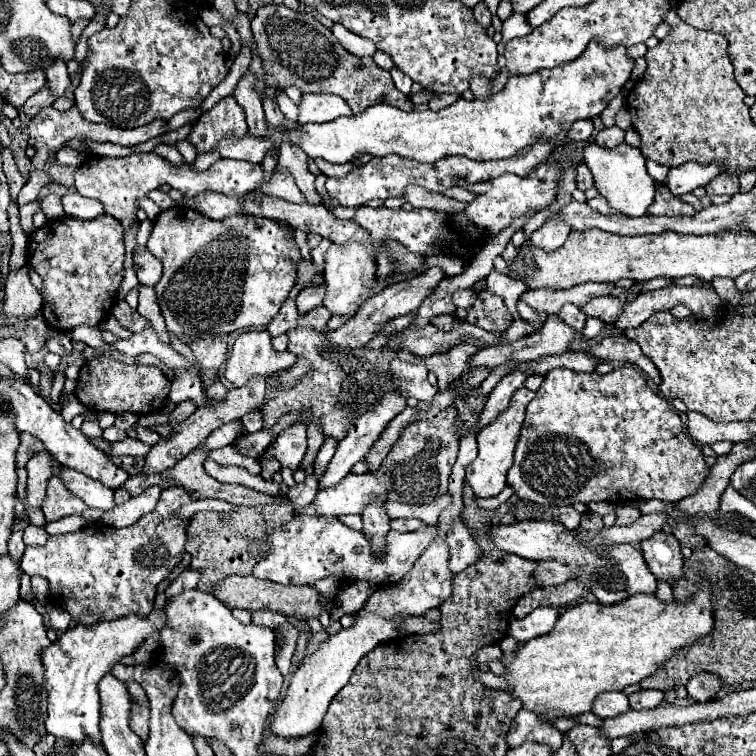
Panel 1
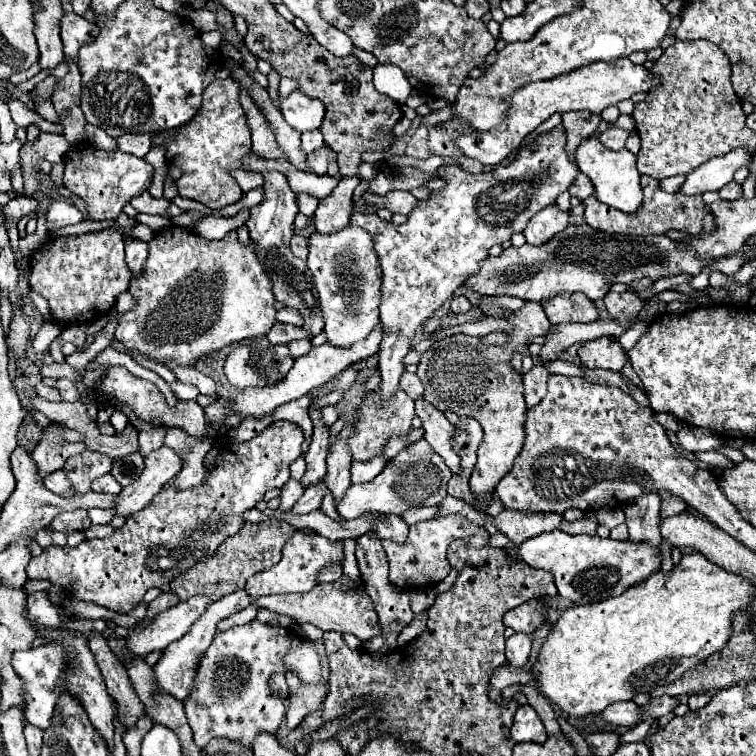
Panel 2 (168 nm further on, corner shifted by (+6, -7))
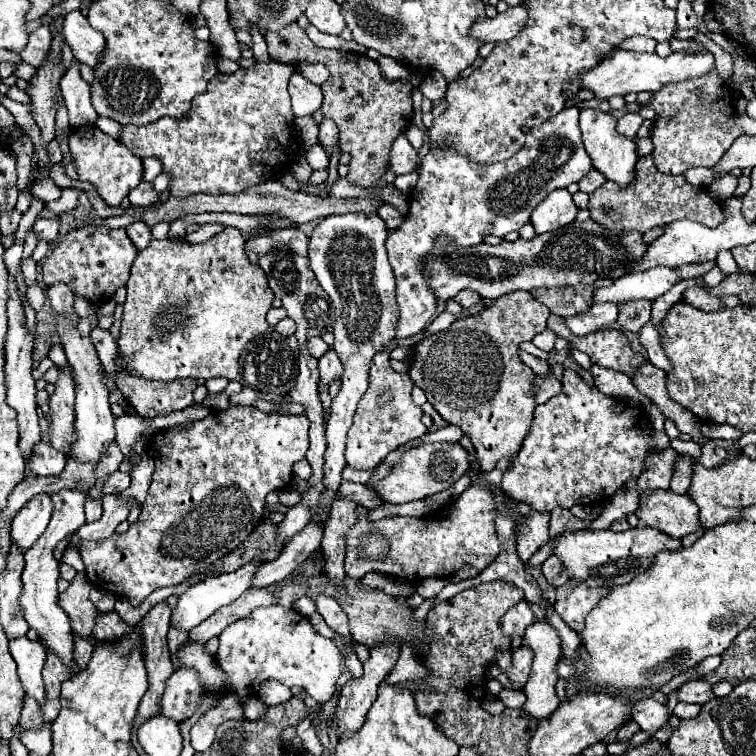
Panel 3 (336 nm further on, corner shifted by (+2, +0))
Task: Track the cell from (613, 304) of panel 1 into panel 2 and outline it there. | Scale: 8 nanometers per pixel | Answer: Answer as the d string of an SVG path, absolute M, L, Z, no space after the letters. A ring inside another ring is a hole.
M556 295L542 303L548 321L554 325L562 323L592 323L598 319L596 305L586 295Z

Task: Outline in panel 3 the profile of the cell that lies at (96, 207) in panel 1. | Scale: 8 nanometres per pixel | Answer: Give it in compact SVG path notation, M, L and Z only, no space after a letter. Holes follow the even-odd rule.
M38 218L34 222L34 232L44 242L54 242L56 236L58 236L58 228L60 228L60 220L58 218Z

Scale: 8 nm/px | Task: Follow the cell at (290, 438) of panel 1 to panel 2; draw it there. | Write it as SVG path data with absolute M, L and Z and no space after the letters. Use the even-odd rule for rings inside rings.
M274 421L262 435L246 443L230 443L226 435L212 439L212 449L206 453L206 479L198 487L178 489L174 481L170 481L162 491L154 497L154 501L134 517L126 519L122 529L108 539L86 539L78 547L48 547L42 555L32 557L28 563L30 579L48 579L52 585L62 587L68 595L76 595L82 601L90 601L102 605L106 609L118 613L130 613L144 597L144 593L152 587L166 587L172 579L188 571L194 563L208 559L214 555L220 543L230 535L236 535L244 525L244 511L252 509L268 489L282 487L290 479L290 463L302 455L302 429L288 421Z

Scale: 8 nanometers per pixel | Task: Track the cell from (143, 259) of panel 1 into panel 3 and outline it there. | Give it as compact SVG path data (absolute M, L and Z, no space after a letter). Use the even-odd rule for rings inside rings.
M134 222L134 224L126 226L126 232L128 232L128 236L130 236L130 240L138 252L142 252L148 246L148 242L152 240L150 228L144 222Z

